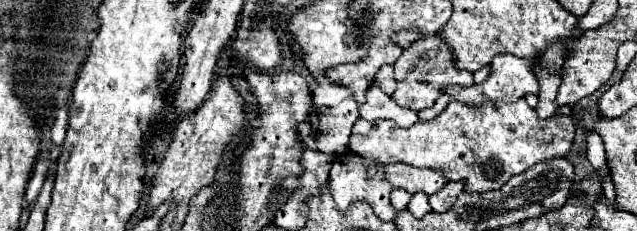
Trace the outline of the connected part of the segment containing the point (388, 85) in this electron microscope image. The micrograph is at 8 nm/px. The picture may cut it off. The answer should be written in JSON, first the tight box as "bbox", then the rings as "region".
{"bbox":[376,65,396,95],"region":[[[384,65],[378,73],[376,73],[376,81],[380,83],[380,87],[384,89],[384,93],[392,95],[396,89],[396,77],[394,77],[394,67],[392,65]]]}

